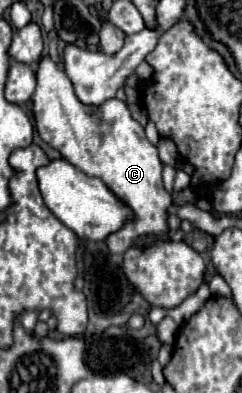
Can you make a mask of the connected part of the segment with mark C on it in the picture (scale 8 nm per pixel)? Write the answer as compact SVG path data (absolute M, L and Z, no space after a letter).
M48 56L40 60L36 78L38 86L32 96L32 110L38 136L52 148L56 148L72 166L80 168L88 176L106 182L106 186L136 212L134 222L108 236L106 244L110 252L122 254L142 234L166 234L166 208L172 204L173 199L162 186L162 162L158 158L156 146L148 142L144 128L132 118L126 102L112 98L96 108L80 104L74 94L72 82L64 74L64 70Z

